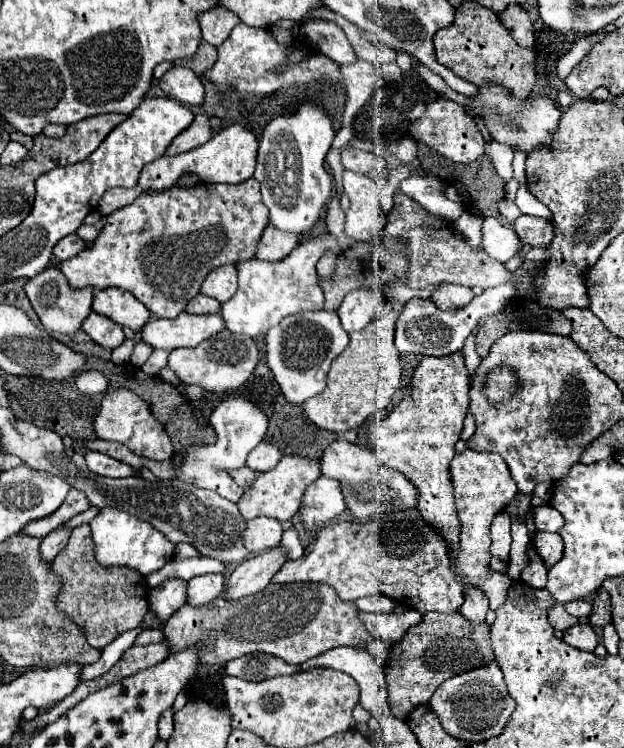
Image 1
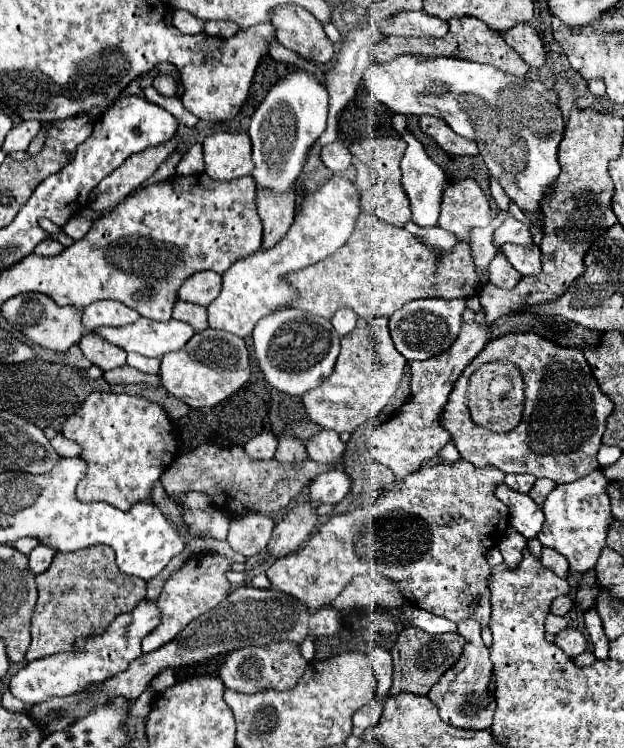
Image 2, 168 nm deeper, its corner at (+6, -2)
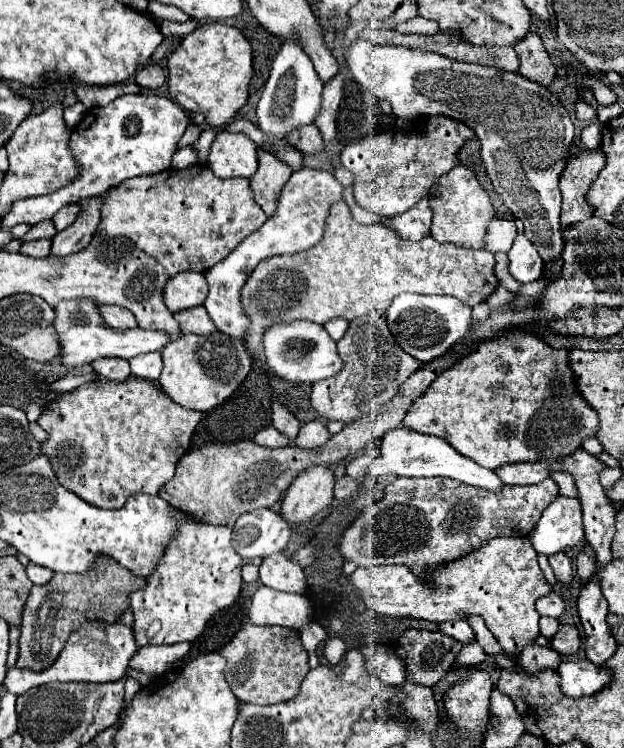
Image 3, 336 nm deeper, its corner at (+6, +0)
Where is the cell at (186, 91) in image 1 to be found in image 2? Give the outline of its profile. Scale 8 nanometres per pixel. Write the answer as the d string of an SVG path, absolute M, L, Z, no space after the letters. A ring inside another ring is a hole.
M158 74L158 76L154 78L152 86L158 90L158 94L162 94L162 96L166 96L166 98L172 98L172 96L178 94L178 84L176 84L176 80L174 80L172 76L168 76L168 74Z

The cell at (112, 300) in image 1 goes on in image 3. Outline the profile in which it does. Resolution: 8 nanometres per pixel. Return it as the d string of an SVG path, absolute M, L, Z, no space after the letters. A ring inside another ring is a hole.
M100 306L100 314L102 314L104 322L110 328L116 328L116 330L136 328L134 314L130 310L126 310L126 308L120 308L120 306Z

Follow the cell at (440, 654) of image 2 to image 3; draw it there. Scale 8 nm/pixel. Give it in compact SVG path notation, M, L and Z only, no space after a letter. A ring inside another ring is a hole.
M410 628L398 638L396 654L406 662L410 682L434 686L450 670L460 648L458 640L442 632Z

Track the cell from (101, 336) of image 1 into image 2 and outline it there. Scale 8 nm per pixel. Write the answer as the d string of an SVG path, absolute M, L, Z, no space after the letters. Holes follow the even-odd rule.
M86 332L78 346L84 356L102 370L112 370L126 364L126 352L118 350L118 346L110 346L110 342L102 342L102 338L94 332Z

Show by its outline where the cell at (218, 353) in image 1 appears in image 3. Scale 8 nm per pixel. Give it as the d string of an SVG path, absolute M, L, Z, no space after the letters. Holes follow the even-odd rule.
M214 332L210 336L178 336L164 350L164 370L160 374L162 390L180 406L208 412L222 404L232 392L244 382L252 368L252 360L238 338L230 338L222 332Z

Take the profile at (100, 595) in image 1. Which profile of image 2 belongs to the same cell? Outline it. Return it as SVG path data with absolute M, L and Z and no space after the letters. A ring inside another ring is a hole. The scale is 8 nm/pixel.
M88 546L70 554L56 554L50 568L36 576L36 584L40 596L32 616L28 662L62 650L74 650L74 640L86 638L86 634L102 634L118 614L130 612L146 596L146 582L122 574L110 546Z

